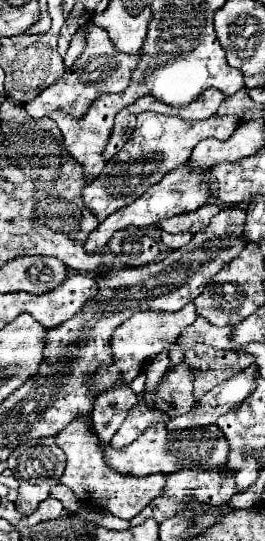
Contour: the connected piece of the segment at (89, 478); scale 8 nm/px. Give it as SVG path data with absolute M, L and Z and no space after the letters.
M89 415L75 417L69 421L69 425L55 435L57 445L63 449L67 457L67 467L65 473L61 475L61 483L67 485L87 507L93 509L105 509L121 519L133 519L143 507L159 497L165 487L165 477L161 473L147 475L147 477L133 477L133 475L123 475L111 469L105 461L105 445L97 439L93 433L93 425L89 421Z

